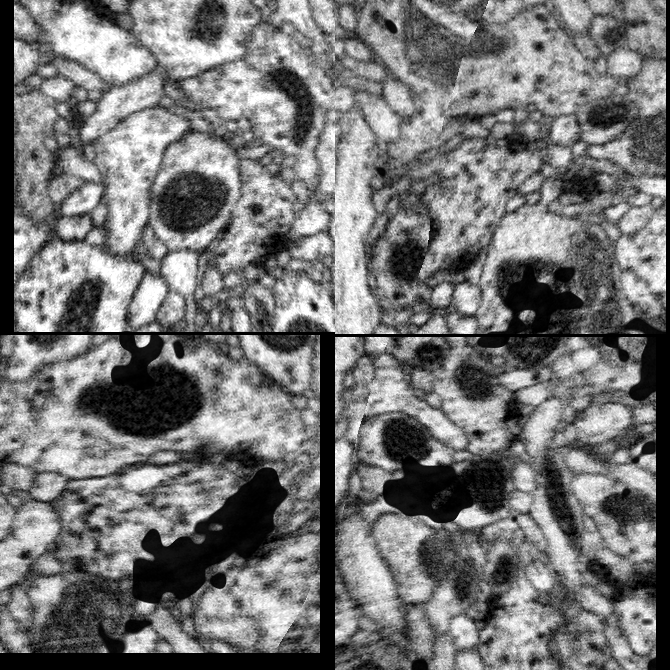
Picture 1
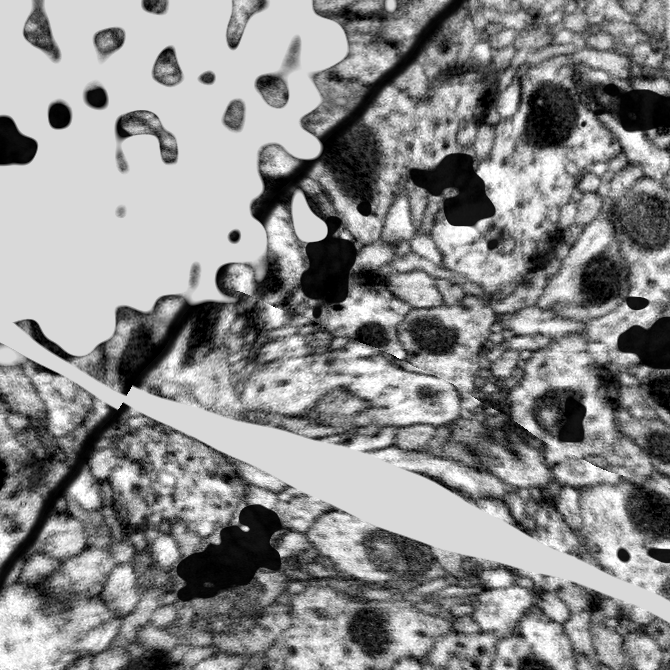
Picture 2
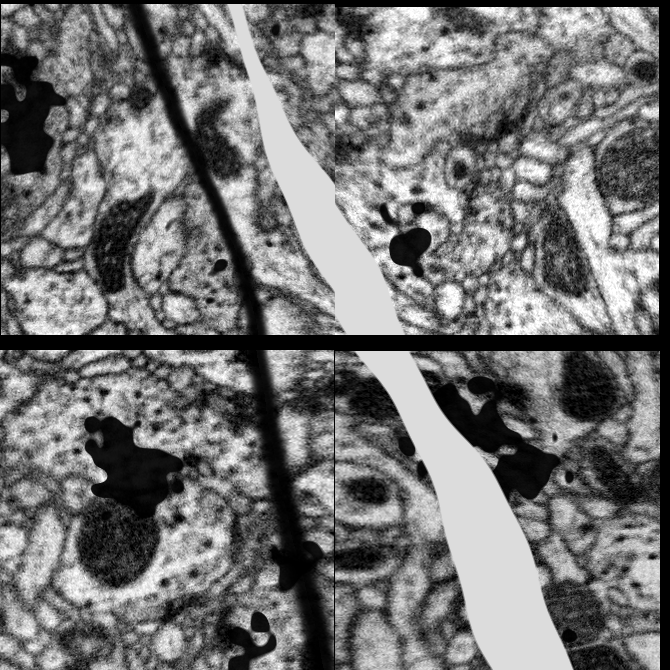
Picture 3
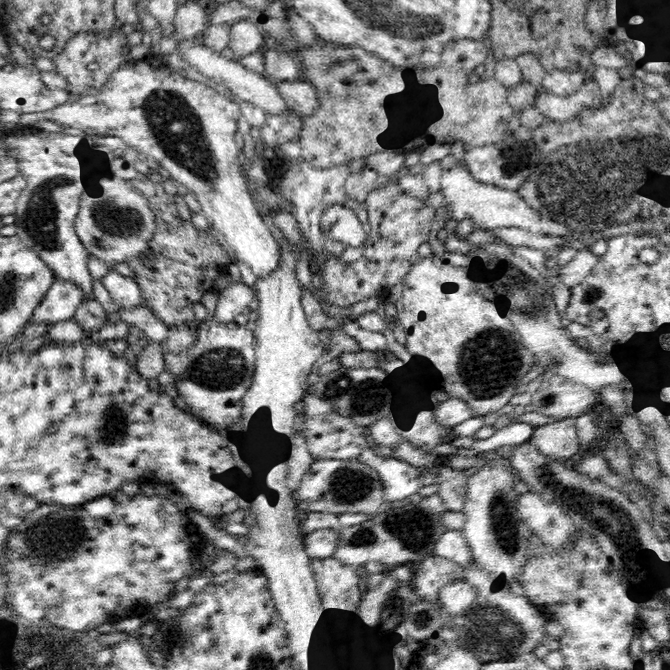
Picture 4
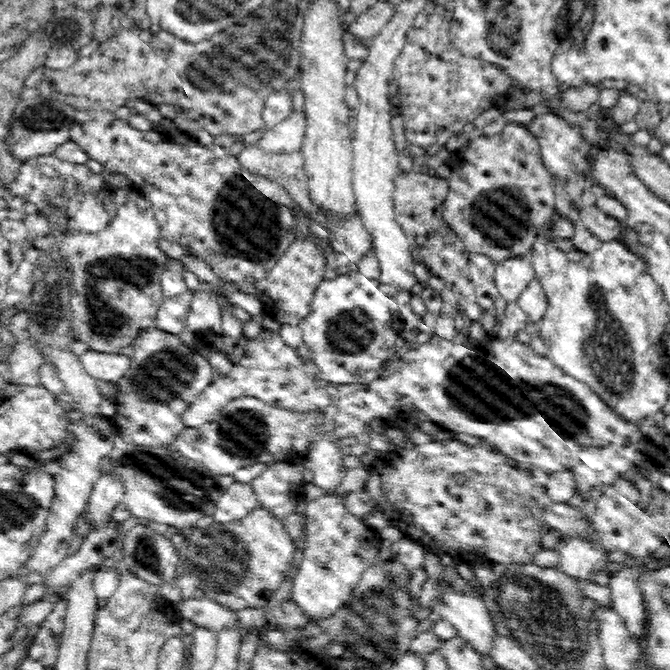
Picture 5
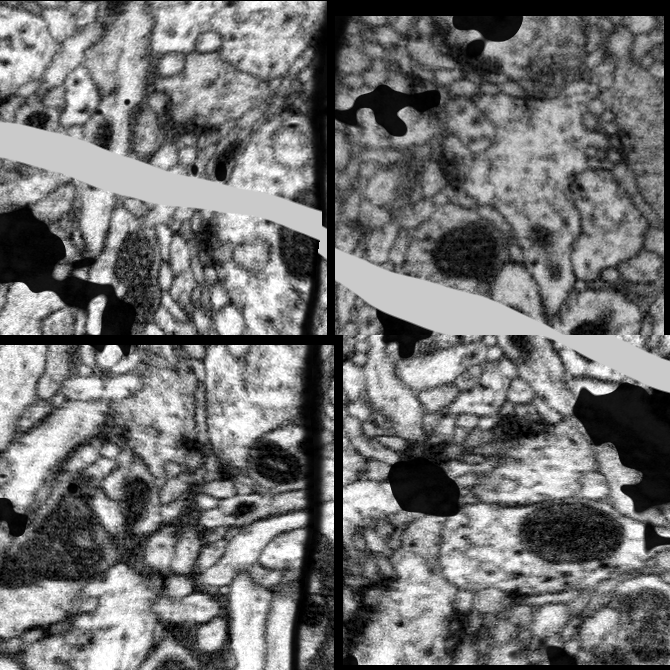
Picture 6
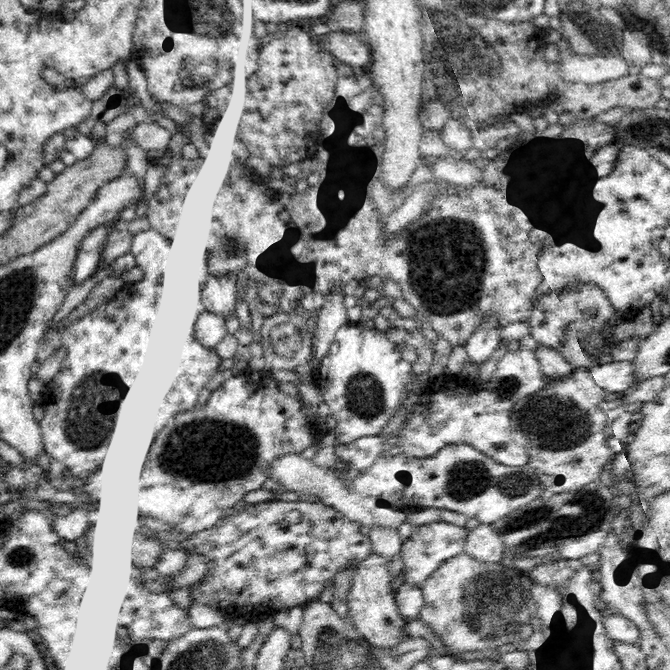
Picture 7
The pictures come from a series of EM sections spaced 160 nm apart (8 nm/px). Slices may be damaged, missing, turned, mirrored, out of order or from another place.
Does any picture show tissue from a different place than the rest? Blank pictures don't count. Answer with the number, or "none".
none

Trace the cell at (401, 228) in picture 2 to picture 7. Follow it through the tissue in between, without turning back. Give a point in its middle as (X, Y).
(484, 341)

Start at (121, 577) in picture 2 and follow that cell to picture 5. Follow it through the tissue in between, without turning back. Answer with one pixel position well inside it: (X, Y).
(506, 654)

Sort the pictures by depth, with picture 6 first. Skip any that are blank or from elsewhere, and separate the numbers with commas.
6, 3, 4, 1, 5, 7, 2

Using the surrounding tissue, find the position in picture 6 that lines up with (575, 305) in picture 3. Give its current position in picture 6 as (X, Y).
(113, 360)

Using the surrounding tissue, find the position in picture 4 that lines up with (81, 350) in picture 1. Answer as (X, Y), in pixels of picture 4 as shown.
(42, 338)

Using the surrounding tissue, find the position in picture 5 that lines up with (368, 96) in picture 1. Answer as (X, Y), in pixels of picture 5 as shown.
(319, 98)

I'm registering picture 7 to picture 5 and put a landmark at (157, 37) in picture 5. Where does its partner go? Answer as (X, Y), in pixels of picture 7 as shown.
(547, 30)

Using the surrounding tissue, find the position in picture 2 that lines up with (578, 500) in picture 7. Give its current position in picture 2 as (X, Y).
(490, 426)

